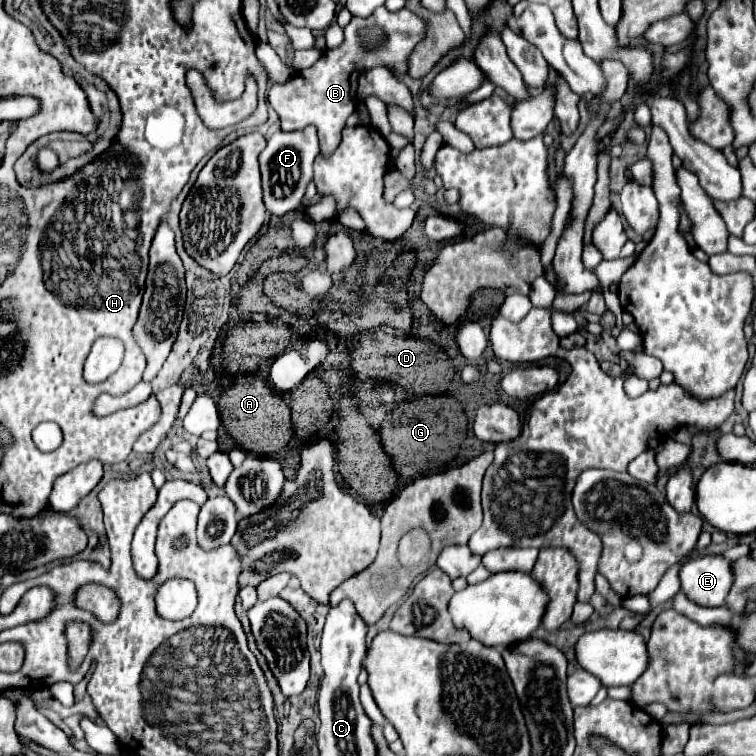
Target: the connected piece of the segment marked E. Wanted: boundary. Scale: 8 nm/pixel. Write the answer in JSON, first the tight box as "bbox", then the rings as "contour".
{"bbox":[681,554,733,606],"contour":[[[705,554],[683,564],[681,590],[701,606],[723,606],[733,586],[733,566],[721,554]]]}

